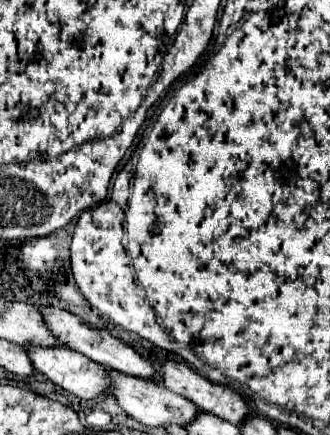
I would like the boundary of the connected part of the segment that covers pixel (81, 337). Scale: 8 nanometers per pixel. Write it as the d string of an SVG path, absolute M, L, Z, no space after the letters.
M39 305L37 307L39 311L43 311L43 321L47 323L47 327L51 327L51 331L57 335L57 339L63 339L63 343L83 355L87 355L91 361L107 367L107 369L115 369L115 371L121 371L125 375L137 375L137 377L145 377L145 379L151 379L155 375L155 367L145 361L135 349L131 349L129 345L121 343L119 339L115 339L111 333L107 333L105 329L97 329L97 327L91 327L89 323L85 323L81 317L65 311L65 309L59 309L59 307L51 307L51 305Z

